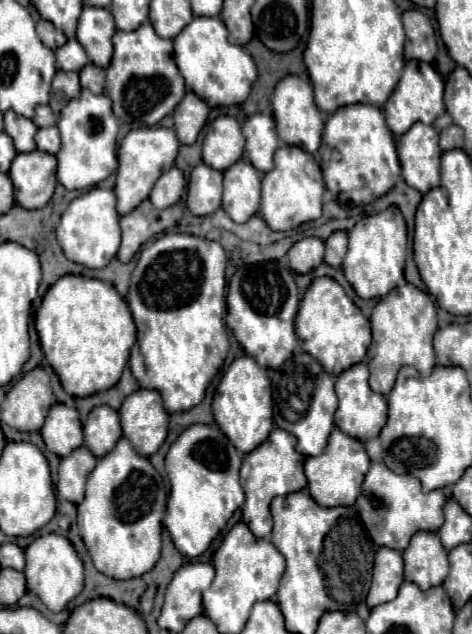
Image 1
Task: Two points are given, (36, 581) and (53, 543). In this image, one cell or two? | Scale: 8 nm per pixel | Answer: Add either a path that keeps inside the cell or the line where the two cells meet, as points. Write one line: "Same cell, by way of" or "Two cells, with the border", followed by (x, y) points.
Same cell, by way of (34, 576), (48, 541)

